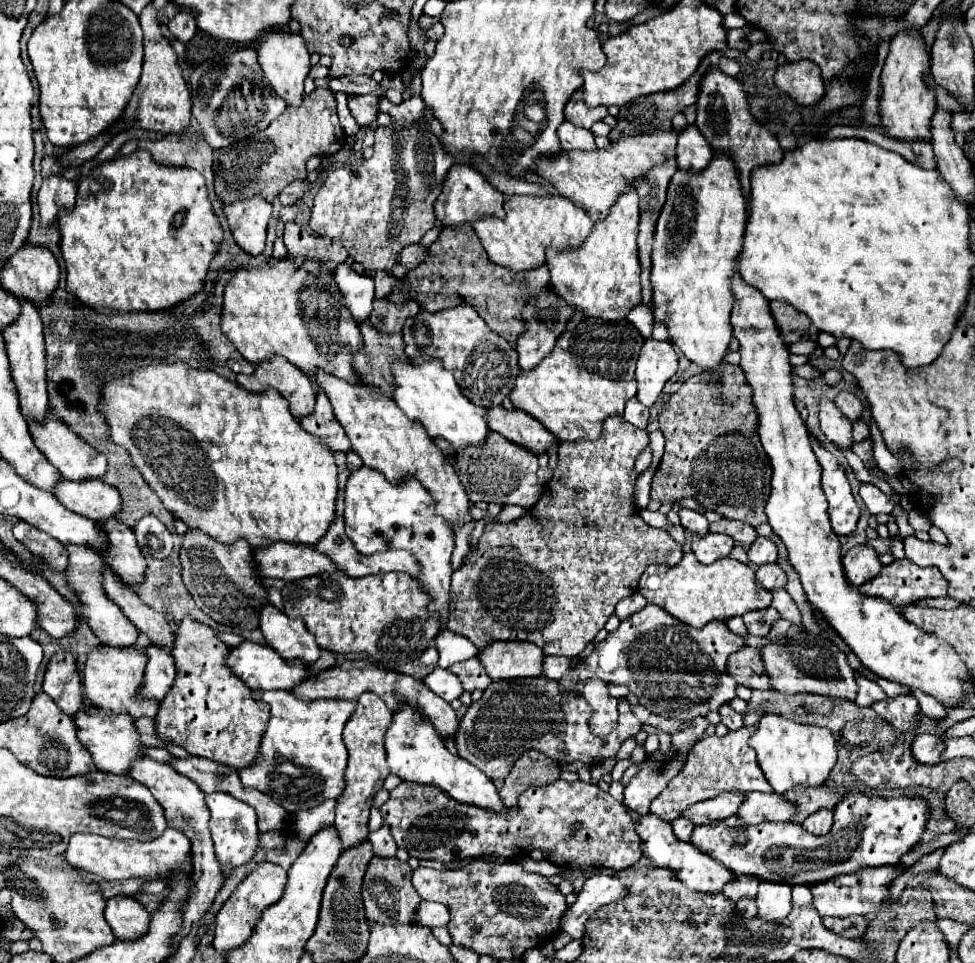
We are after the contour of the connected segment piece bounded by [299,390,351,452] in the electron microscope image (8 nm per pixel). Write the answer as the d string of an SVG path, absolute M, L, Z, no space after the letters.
M323 390L317 392L317 406L315 412L301 418L299 422L305 432L321 438L323 444L327 444L333 452L349 452L351 442L345 436L345 430L341 428L339 420L333 414L331 402Z

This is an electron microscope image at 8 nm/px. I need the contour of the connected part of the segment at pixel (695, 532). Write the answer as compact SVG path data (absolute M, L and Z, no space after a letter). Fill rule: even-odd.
M679 510L681 516L681 526L691 534L691 536L703 536L709 532L709 522L701 512L695 510Z

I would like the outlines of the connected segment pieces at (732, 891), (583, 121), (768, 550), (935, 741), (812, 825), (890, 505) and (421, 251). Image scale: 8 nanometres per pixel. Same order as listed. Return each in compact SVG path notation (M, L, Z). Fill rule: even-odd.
M737 876L735 880L731 880L723 894L731 900L731 902L737 902L737 900L743 900L743 898L755 898L757 896L757 878L753 876Z
M577 90L565 106L565 120L579 126L579 128L591 128L595 122L603 120L605 116L607 116L607 108L605 106L589 108L583 102L583 92L581 90Z
M759 536L757 542L749 548L747 552L751 564L757 564L757 566L763 566L763 564L771 564L777 560L777 546L769 540L769 538L763 538Z
M919 734L913 742L913 756L923 764L939 764L941 752L945 750L945 740L933 734Z
M819 810L803 822L803 828L815 836L827 834L831 830L831 826L833 826L833 810Z
M861 484L861 488L859 488L859 496L861 496L861 500L865 502L865 506L867 506L867 510L875 516L875 514L881 514L881 512L885 512L885 514L891 514L893 512L893 508L895 508L895 496L889 496L889 494L883 494L877 486L873 486L873 484Z
M419 244L407 246L407 248L403 248L403 250L401 250L401 254L399 254L399 258L397 258L397 264L405 266L407 270L411 270L411 268L415 268L419 262L423 262L425 254L427 254L427 250L425 250L425 248L421 248Z

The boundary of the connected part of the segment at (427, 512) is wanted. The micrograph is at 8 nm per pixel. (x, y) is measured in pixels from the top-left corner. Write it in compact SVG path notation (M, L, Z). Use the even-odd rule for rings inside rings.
M359 468L351 472L345 488L345 532L353 540L355 548L371 556L387 548L411 550L421 564L419 584L431 594L427 609L441 622L441 630L447 628L447 604L451 602L451 552L455 548L453 530L443 518L435 516L435 502L431 494L415 478L407 478L401 486L393 486L381 472L371 468Z

